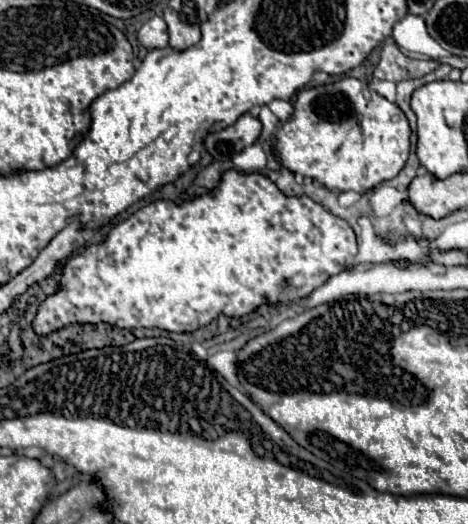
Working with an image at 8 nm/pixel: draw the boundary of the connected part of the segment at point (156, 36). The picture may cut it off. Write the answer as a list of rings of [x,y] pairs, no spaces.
[[[153,16],[151,20],[147,20],[141,26],[141,30],[137,32],[137,38],[149,50],[153,50],[153,48],[165,48],[167,42],[169,42],[165,20],[161,16]]]

